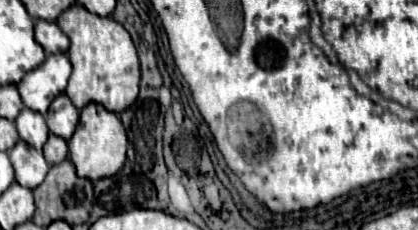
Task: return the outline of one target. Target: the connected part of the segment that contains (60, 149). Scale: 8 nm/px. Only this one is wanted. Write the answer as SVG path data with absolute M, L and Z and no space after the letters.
M49 134L49 140L47 140L43 152L45 152L45 160L47 160L51 166L63 162L63 160L67 158L67 154L69 154L69 152L67 152L67 142L65 142L63 138L57 138L55 134Z

